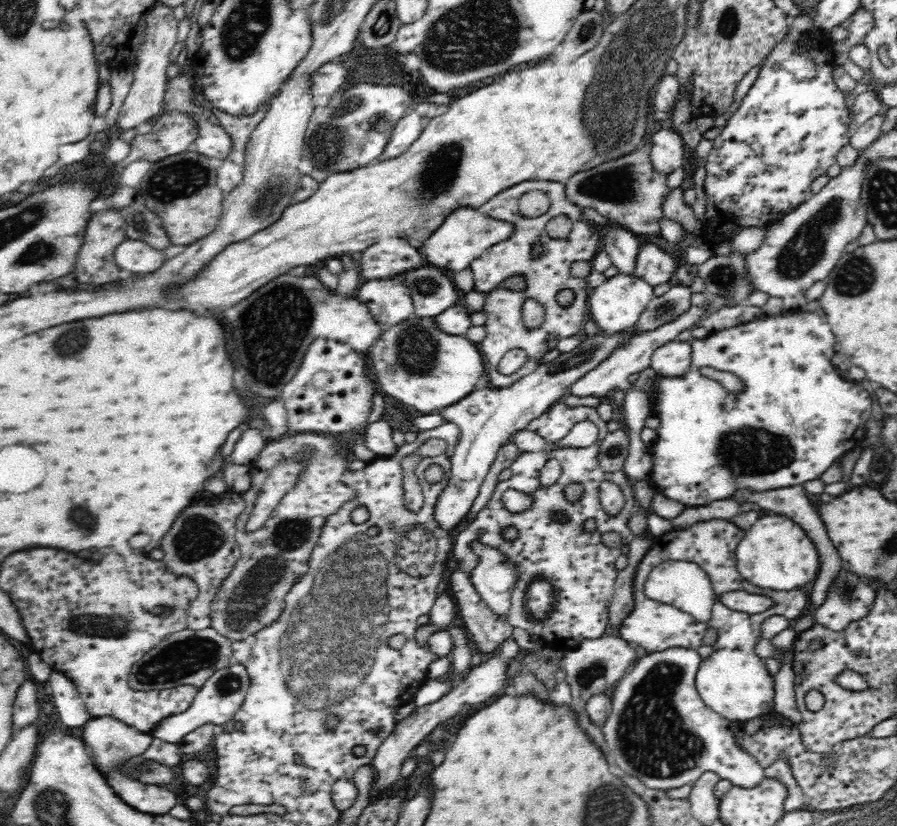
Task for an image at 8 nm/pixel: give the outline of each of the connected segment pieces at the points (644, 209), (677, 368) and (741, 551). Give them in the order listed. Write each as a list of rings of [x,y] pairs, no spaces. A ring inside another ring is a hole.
[[[643,144],[634,152],[600,164],[592,170],[577,172],[564,182],[566,200],[581,209],[593,208],[602,216],[616,220],[623,228],[632,233],[649,234],[660,237],[658,220],[662,218],[664,196],[670,194],[666,185],[666,175],[652,169],[649,155],[650,144]]]
[[[669,341],[652,352],[650,367],[668,378],[682,376],[690,368],[690,354],[690,344],[685,341]]]
[[[764,516],[760,518],[750,530],[746,530],[746,536],[738,544],[735,550],[736,567],[740,577],[756,587],[770,591],[791,591],[812,583],[818,572],[818,552],[810,538],[802,532],[800,526],[796,526],[790,518],[784,516]]]

